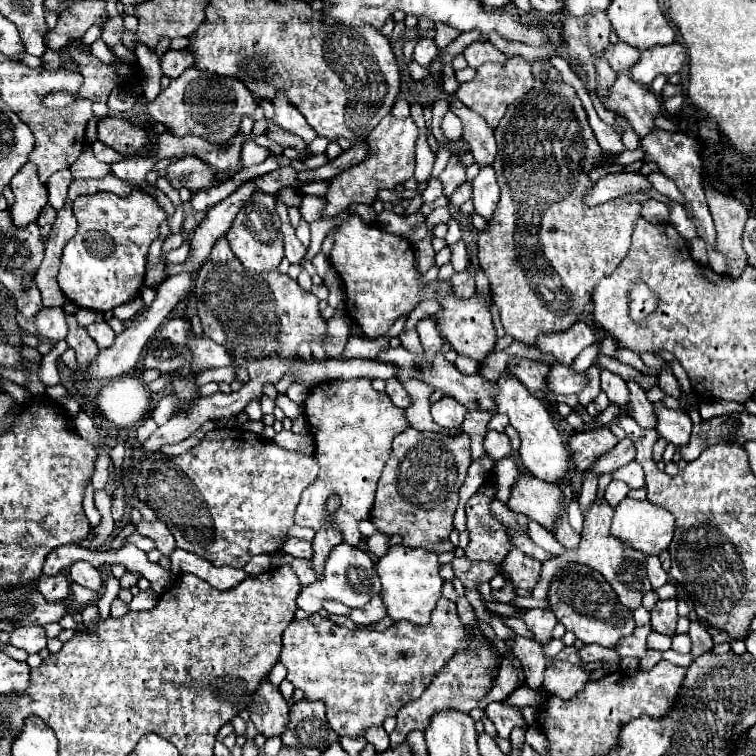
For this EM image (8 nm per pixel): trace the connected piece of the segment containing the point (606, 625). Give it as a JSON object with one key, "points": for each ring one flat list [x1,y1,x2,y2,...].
{"points":[[568,565,560,569,552,579,548,601,552,613,566,627,566,631,572,631,586,645,598,643,602,647,614,649,618,641,630,635,636,627,632,609,624,607,608,581,598,571,586,565]]}

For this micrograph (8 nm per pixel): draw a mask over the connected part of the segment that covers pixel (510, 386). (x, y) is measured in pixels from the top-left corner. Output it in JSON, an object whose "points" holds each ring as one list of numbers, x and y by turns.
{"points":[[510,373,502,375,496,385,500,387,500,395,496,397,498,403,498,413,504,413,510,417,510,425,518,431,522,443,520,443,520,461,524,465,524,469,530,475,536,475,538,479,546,481,546,483,564,483,566,475,572,469,572,461,570,461,570,453,562,443,562,437,552,421,552,417,548,415,546,407,542,405,542,401,526,391,526,387,522,383,518,383,518,379,514,379]]}

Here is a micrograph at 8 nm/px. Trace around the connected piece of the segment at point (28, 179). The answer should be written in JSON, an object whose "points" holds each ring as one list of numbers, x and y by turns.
{"points":[[26,163,18,175,14,175,12,183,12,193,16,197,12,211,14,227,26,227,38,219,38,213,46,207,48,203,48,191,46,187,38,181,38,167,34,163]]}

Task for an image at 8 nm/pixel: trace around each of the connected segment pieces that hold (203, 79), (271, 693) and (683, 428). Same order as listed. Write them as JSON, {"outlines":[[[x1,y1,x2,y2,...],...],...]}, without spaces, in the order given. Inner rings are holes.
{"outlines":[[[194,67,186,69,178,79,172,79,172,83,156,97,156,101,146,103,146,107,150,115,156,121,168,125,170,133,176,137,198,135,208,141,226,143,240,129,242,117,254,113,258,101,254,99,254,95,250,95,248,87,240,79,214,75,210,71]],[[264,679,250,695,250,703,248,703,250,719,254,721,258,733,266,737,282,735,282,731,286,729,288,711,290,707,286,705,280,689,268,679]],[[654,403,656,413,656,431,676,447,684,447,690,441,692,421,686,411,668,409,664,403]]]}

